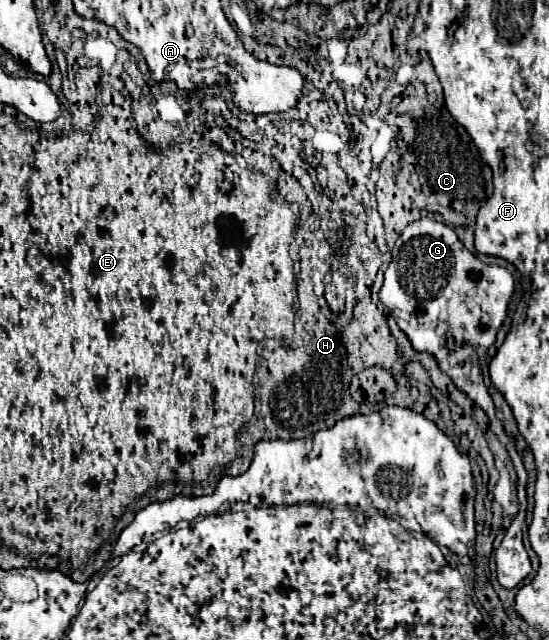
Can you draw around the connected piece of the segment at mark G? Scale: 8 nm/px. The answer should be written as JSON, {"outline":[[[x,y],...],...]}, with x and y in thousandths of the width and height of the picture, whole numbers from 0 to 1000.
{"outline":[[[761,342],[736,355],[714,389],[714,408],[699,427],[699,442],[689,458],[692,470],[707,480],[721,508],[740,520],[758,548],[783,552],[801,577],[823,589],[831,605],[845,611],[871,636],[878,636],[893,655],[893,670],[922,698],[940,742],[944,742],[944,780],[947,798],[933,814],[914,852],[903,861],[907,911],[922,920],[940,917],[965,892],[965,873],[951,848],[951,823],[958,814],[958,733],[933,686],[918,677],[914,661],[903,652],[903,636],[874,586],[874,564],[885,558],[889,542],[903,533],[903,520],[922,498],[925,473],[936,458],[936,433],[925,420],[907,414],[885,414],[860,398],[823,355],[791,342]]]}

